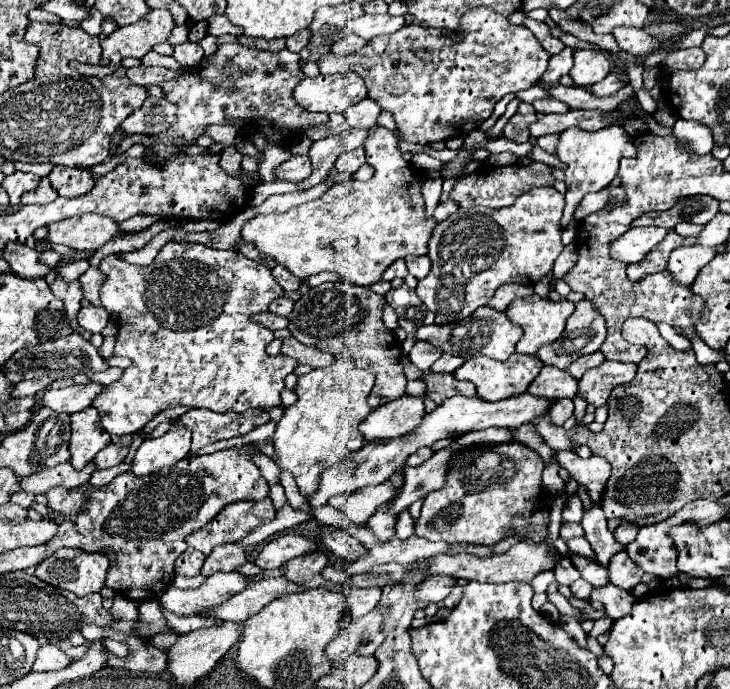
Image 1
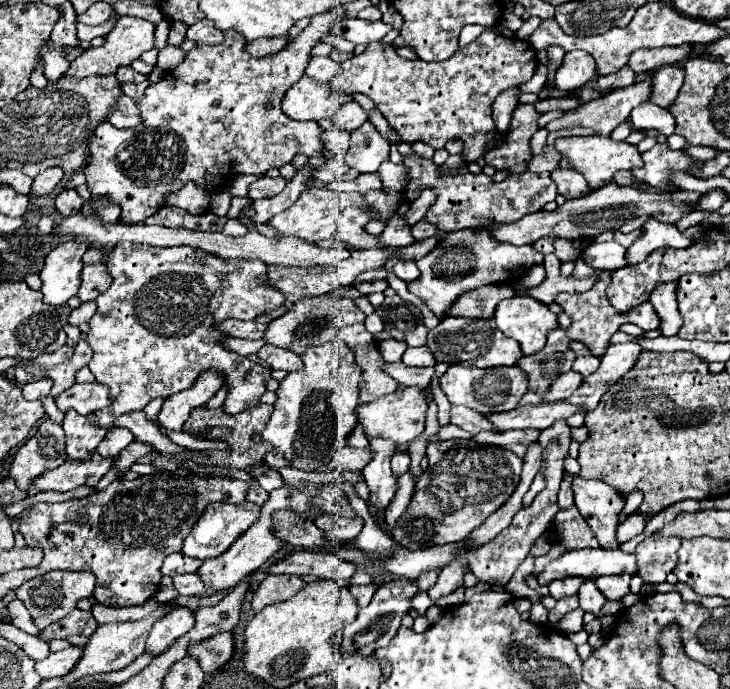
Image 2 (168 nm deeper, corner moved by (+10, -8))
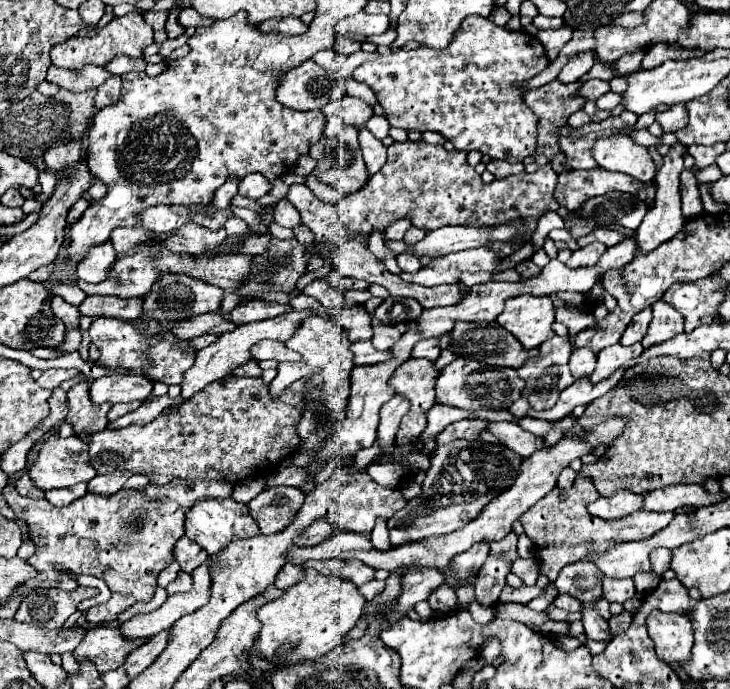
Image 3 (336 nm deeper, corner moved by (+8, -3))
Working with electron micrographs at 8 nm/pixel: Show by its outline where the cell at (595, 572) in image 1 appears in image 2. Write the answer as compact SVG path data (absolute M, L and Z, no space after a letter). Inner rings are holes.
M592 580L582 582L582 586L578 590L578 598L580 598L580 608L586 612L592 612L592 614L598 614L606 602L606 598L602 596L602 592L596 588L596 584Z

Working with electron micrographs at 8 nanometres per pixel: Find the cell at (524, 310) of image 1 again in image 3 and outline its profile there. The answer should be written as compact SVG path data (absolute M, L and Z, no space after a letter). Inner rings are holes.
M518 295L506 299L504 311L496 319L504 329L514 333L526 349L540 347L554 335L554 307L548 297Z

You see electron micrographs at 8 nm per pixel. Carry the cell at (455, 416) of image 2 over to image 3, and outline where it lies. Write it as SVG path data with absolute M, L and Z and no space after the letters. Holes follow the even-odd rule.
M500 421L500 423L492 423L488 427L488 431L498 437L508 449L512 449L516 455L520 457L530 457L536 449L544 449L548 447L542 437L536 437L528 431L524 431L518 423L512 421Z

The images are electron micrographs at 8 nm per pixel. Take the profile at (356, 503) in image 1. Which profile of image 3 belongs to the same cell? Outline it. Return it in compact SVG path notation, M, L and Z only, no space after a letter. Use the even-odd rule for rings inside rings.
M318 519L318 523L312 523L306 531L302 531L298 537L294 537L296 547L314 547L322 543L326 537L330 537L336 531L334 525L326 523L324 519Z

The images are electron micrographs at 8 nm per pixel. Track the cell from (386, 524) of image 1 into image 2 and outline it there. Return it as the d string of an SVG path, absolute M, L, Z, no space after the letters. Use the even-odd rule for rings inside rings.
M372 440L370 448L374 456L370 464L362 470L362 476L370 490L368 504L374 506L378 514L384 514L398 490L398 478L390 470L390 458L396 444L392 444L392 440Z

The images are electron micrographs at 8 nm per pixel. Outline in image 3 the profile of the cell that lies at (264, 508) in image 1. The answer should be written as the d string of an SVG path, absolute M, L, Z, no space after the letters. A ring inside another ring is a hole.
M230 497L228 499L202 499L194 503L192 509L186 513L186 537L198 543L202 549L206 549L208 555L218 553L230 541L248 539L258 533L260 533L258 523L250 517L248 507L244 503L236 503Z

